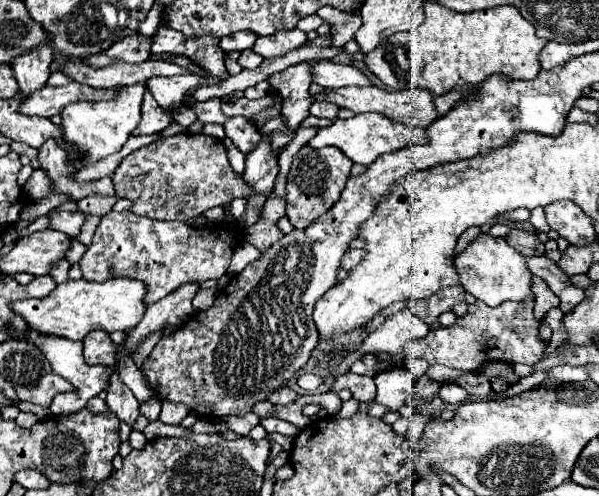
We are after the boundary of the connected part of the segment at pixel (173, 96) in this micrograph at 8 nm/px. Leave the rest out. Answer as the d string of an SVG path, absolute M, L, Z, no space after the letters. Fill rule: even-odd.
M181 74L171 78L149 78L147 90L153 94L157 104L163 110L173 110L183 104L183 94L191 88L197 88L203 82L197 74Z

